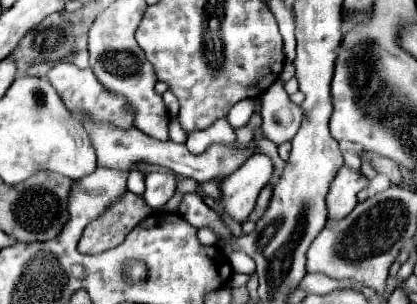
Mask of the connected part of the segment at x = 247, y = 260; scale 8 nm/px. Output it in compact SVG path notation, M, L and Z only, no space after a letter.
M232 250L232 254L228 256L232 272L240 272L240 274L252 274L256 270L256 264L250 256L246 256L246 252L242 250Z

